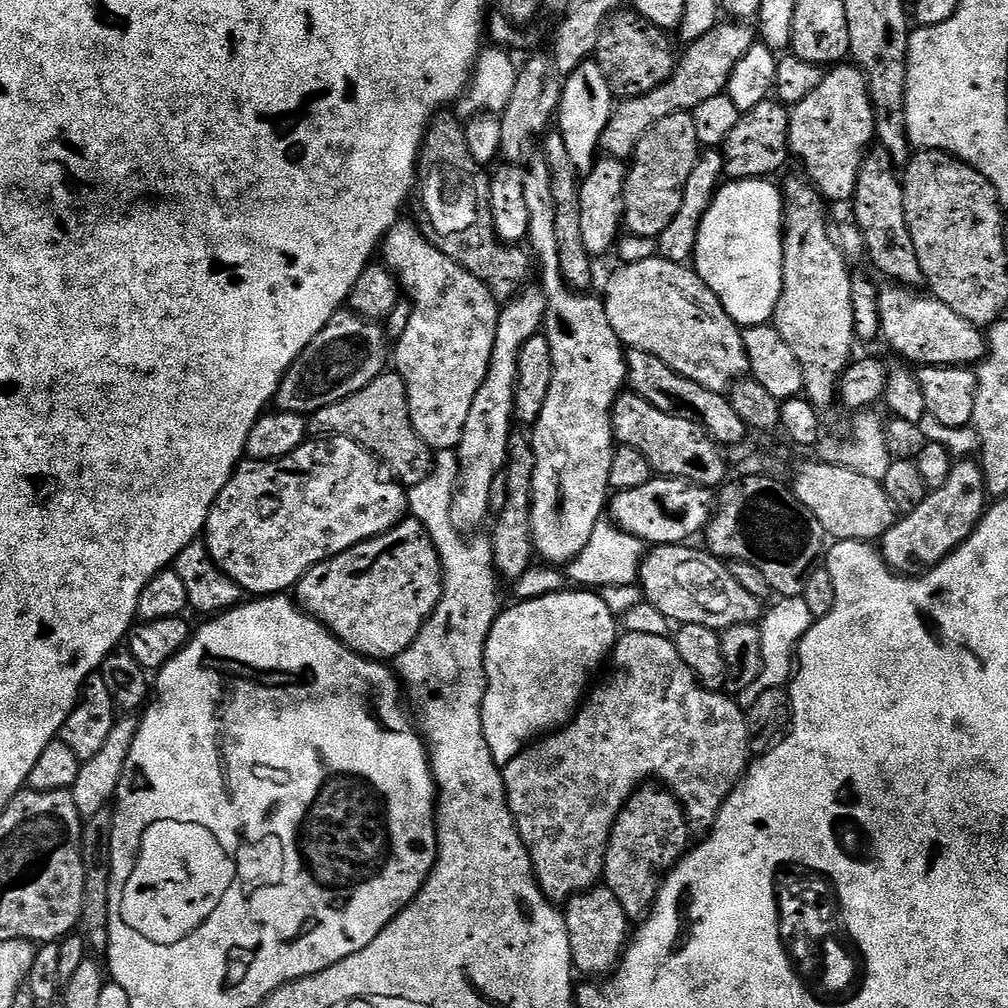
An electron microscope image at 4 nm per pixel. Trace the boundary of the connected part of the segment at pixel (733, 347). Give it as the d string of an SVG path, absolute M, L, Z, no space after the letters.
M659 254L646 258L642 262L634 262L633 264L621 263L619 267L620 269L609 278L604 292L602 291L602 299L606 310L606 318L610 318L610 326L614 326L614 334L618 334L621 344L629 349L637 348L646 354L654 354L654 358L658 358L666 366L670 366L670 370L682 374L682 378L690 378L690 382L698 382L698 386L702 386L711 392L727 393L733 385L749 375L742 328L731 320L729 314L723 308L722 302L707 288L706 282L699 277L696 271L684 264L675 264L672 261L664 260Z

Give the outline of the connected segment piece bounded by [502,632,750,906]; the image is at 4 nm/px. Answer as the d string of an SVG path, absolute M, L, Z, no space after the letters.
M624 632L612 649L611 664L608 677L587 693L570 723L529 744L502 768L508 809L530 854L536 881L544 897L557 906L601 883L610 830L626 801L645 782L662 782L684 807L689 833L707 834L750 763L745 709L731 695L703 688L668 636Z

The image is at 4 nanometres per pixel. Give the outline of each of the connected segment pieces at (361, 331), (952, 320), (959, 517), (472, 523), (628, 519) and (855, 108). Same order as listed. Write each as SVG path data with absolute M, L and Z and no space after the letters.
M351 310L335 312L330 322L302 350L300 357L284 372L274 397L277 412L289 412L309 417L334 402L358 394L362 386L370 386L374 378L385 372L390 364L388 333L377 321L363 320Z
M908 286L879 289L880 333L904 360L926 368L966 368L979 365L986 351L986 336L976 325L954 314L946 302L931 295L919 296Z
M964 458L951 465L946 482L929 491L920 506L897 519L890 530L880 537L878 551L893 572L901 576L922 576L938 566L951 552L963 544L980 525L986 511L984 472L972 458Z
M529 286L519 296L509 300L500 308L498 330L494 338L494 354L490 354L490 366L486 370L486 378L482 378L482 386L478 386L478 394L474 394L474 402L470 406L470 414L466 418L466 426L462 426L462 442L458 449L460 458L460 479L456 492L452 496L452 520L461 530L476 528L490 516L490 485L494 478L502 475L508 463L508 444L514 435L514 417L516 414L516 383L518 382L518 354L522 354L522 346L530 342L543 329L546 314L546 298L539 287Z
M657 475L646 486L635 490L616 492L606 505L607 515L613 524L628 535L648 546L662 544L688 544L691 536L705 531L715 512L718 496L711 488L703 488L676 476Z
M848 62L825 71L822 86L818 86L818 90L812 91L807 98L802 98L802 102L795 104L788 117L788 151L795 159L796 156L800 159L805 172L803 175L828 202L851 201L858 182L858 170L862 158L864 153L873 147L875 140L876 115L872 110L868 83L864 73Z

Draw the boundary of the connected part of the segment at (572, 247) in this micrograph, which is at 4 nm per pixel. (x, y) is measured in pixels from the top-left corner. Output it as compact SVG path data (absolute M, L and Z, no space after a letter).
M549 131L543 137L542 148L543 144L542 155L548 162L548 169L552 171L552 190L556 203L554 206L554 231L558 241L558 266L562 270L562 278L575 292L587 293L591 289L588 287L592 284L594 257L586 250L586 242L582 242L581 177L576 171L570 154L566 151L566 142L562 142L560 131Z

